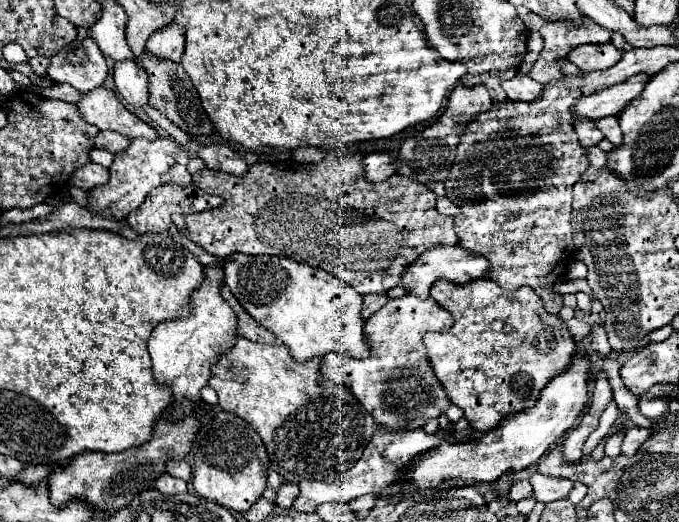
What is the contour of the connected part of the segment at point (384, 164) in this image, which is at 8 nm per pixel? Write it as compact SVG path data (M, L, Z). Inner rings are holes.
M384 152L368 154L368 156L364 158L366 178L372 180L372 182L382 182L382 180L390 178L390 176L398 170L396 160L398 160L398 158L390 156L390 154L384 154Z

